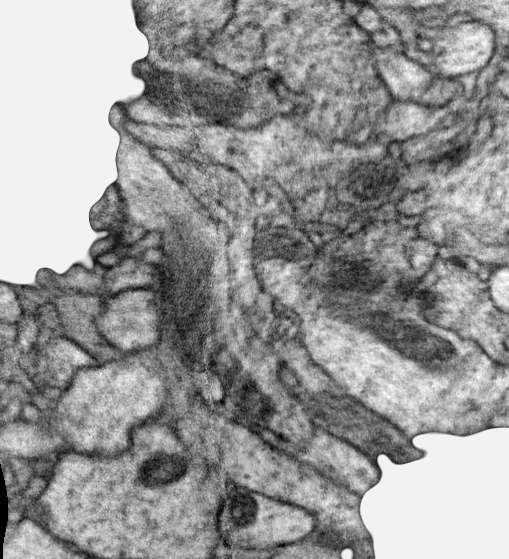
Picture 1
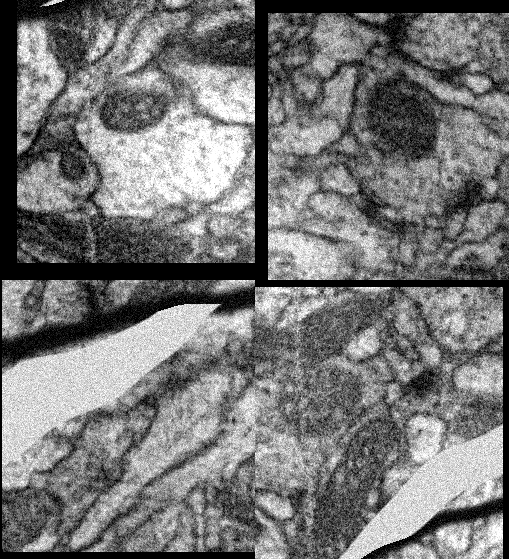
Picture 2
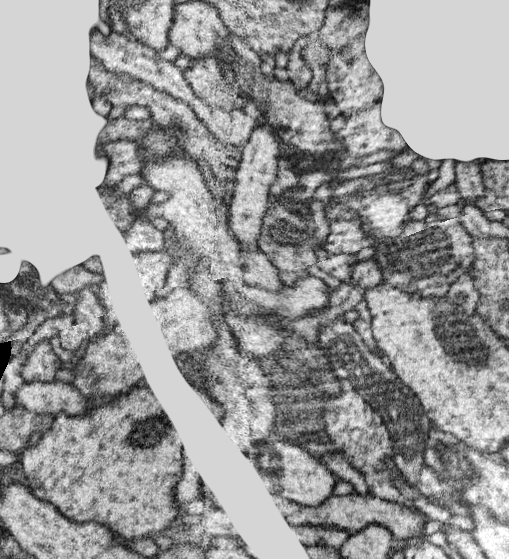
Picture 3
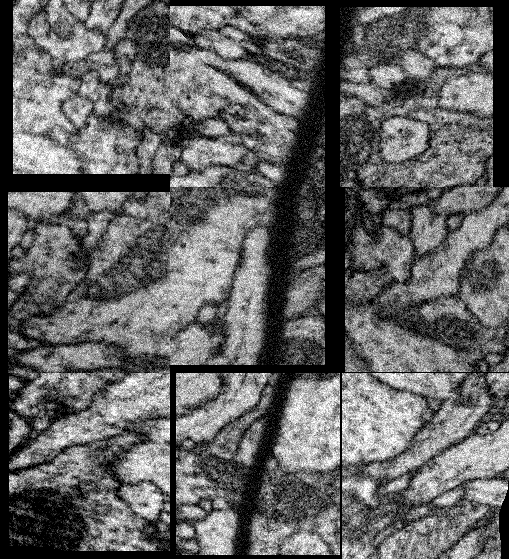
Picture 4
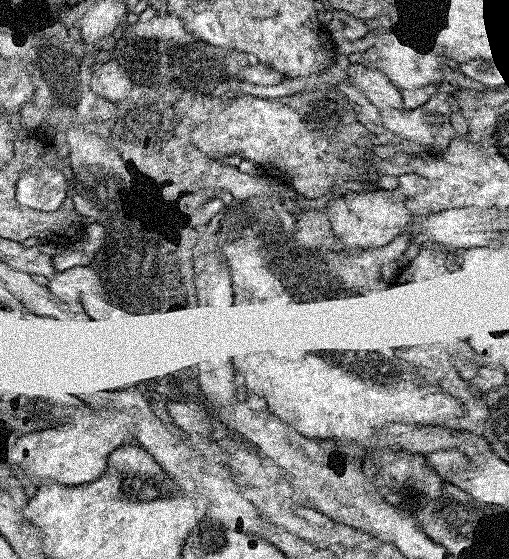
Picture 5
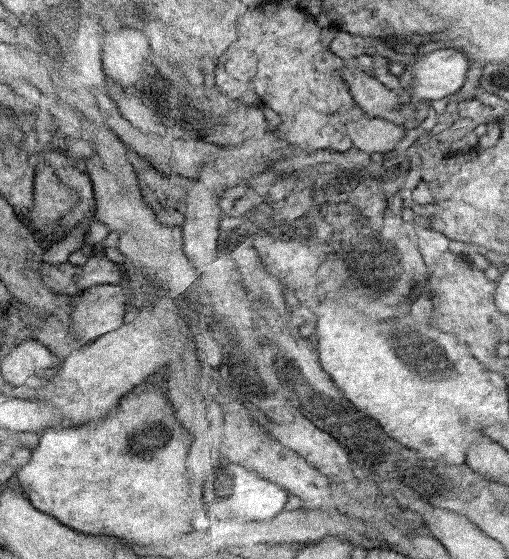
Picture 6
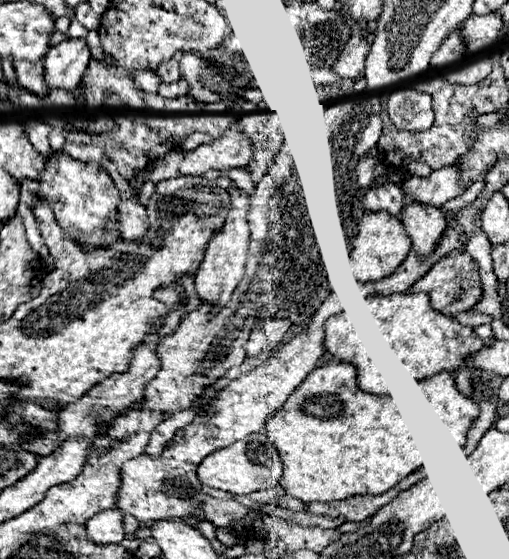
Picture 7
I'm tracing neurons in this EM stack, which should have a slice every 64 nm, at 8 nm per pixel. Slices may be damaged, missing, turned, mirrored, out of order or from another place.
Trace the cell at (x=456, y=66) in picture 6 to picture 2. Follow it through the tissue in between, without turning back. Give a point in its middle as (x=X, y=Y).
(x=335, y=37)

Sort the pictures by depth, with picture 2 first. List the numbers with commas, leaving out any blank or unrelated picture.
2, 4, 5, 7, 1, 6, 3

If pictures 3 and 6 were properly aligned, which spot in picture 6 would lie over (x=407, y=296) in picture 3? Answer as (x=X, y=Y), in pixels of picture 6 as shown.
(x=365, y=316)

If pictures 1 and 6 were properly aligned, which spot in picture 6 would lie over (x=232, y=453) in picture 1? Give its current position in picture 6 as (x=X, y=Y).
(x=220, y=421)

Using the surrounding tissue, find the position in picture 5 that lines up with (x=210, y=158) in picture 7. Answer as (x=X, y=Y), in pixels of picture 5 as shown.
(x=225, y=180)

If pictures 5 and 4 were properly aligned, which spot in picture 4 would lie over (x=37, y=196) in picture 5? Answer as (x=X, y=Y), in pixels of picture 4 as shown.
(x=407, y=146)

